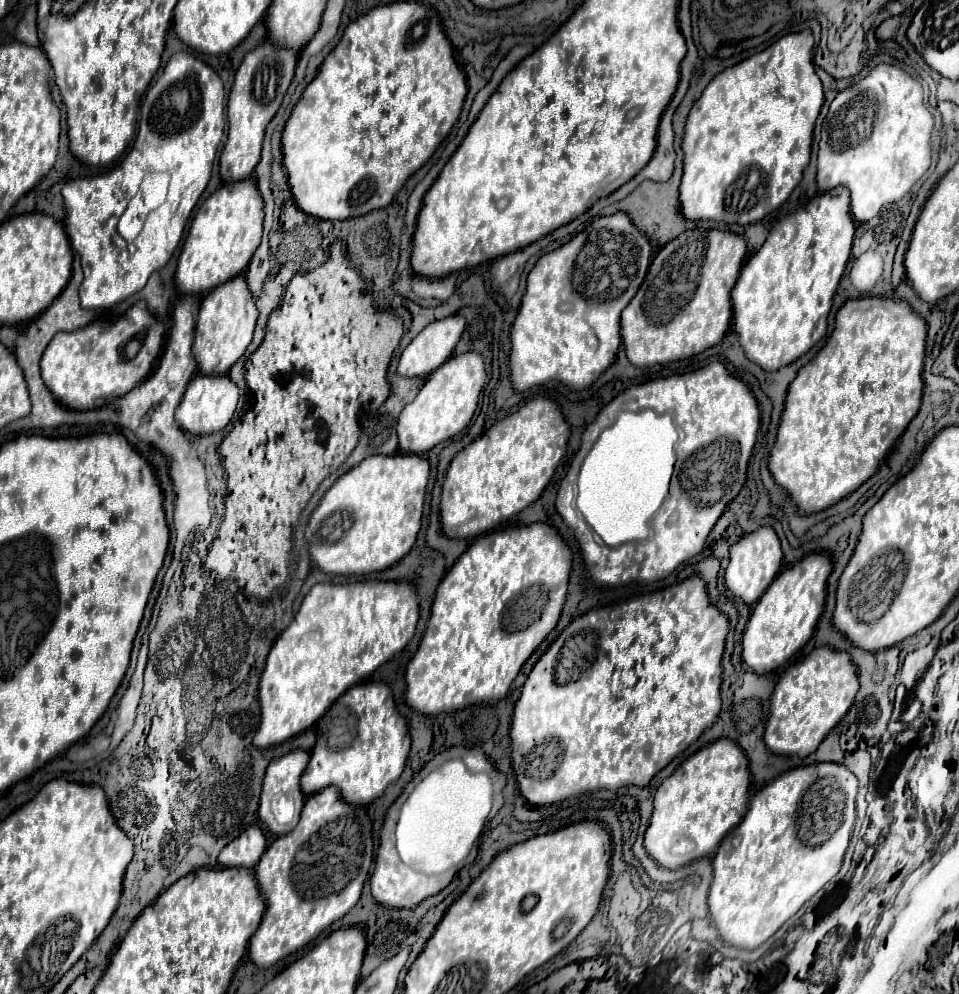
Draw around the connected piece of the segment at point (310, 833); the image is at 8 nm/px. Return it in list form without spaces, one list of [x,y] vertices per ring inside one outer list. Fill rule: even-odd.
[[[329,786],[307,798],[301,820],[297,828],[289,834],[279,836],[265,852],[257,864],[257,882],[267,900],[267,910],[257,932],[249,940],[249,956],[259,968],[269,968],[281,958],[301,950],[317,934],[329,928],[335,920],[345,916],[361,898],[363,884],[367,880],[373,860],[373,840],[371,840],[371,822],[365,808],[351,806],[339,798],[339,792]]]

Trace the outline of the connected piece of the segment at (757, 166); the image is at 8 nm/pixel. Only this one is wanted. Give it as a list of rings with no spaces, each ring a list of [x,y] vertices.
[[[791,32],[763,52],[717,74],[687,114],[683,128],[683,178],[679,204],[687,220],[753,224],[777,210],[795,190],[809,164],[813,126],[823,104],[823,84],[813,66],[811,32]]]

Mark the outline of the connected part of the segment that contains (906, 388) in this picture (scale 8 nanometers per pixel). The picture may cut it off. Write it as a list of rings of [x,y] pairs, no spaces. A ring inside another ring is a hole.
[[[867,296],[847,300],[839,308],[831,338],[789,384],[777,440],[769,454],[773,480],[793,498],[799,514],[815,514],[841,502],[877,472],[889,448],[919,412],[925,336],[925,320],[905,300]]]

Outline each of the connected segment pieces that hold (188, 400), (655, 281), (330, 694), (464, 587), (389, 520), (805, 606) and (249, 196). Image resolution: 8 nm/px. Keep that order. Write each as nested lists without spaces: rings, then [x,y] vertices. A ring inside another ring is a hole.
[[[197,374],[187,390],[185,396],[181,400],[181,404],[177,406],[175,412],[175,420],[179,422],[179,426],[191,434],[203,436],[203,434],[215,434],[219,430],[223,430],[237,408],[237,398],[239,398],[239,390],[235,386],[235,382],[231,382],[229,376],[205,376],[205,374]]]
[[[687,230],[683,232],[681,236],[677,236],[675,240],[671,240],[669,244],[665,244],[657,256],[653,258],[649,270],[647,270],[647,276],[641,284],[641,288],[637,290],[637,294],[633,296],[633,300],[629,302],[629,306],[621,312],[621,338],[623,338],[623,346],[625,346],[625,352],[627,352],[627,358],[631,360],[631,364],[643,368],[643,366],[653,366],[653,364],[667,364],[667,362],[673,362],[673,360],[681,360],[681,358],[689,358],[689,356],[695,356],[715,344],[719,344],[725,336],[725,332],[729,330],[729,324],[731,324],[731,288],[735,286],[737,282],[737,276],[739,276],[739,270],[743,266],[743,260],[745,260],[745,250],[747,250],[747,240],[739,234],[733,234],[733,232],[721,232],[721,230]]]
[[[407,582],[315,584],[267,656],[257,690],[261,724],[253,744],[269,748],[311,728],[347,688],[407,646],[417,620],[417,594]]]
[[[547,524],[492,530],[478,536],[437,586],[427,630],[405,668],[407,704],[425,716],[435,716],[477,702],[505,698],[521,666],[555,628],[565,604],[569,572],[571,550]]]
[[[419,454],[371,456],[345,472],[313,510],[305,540],[311,562],[327,574],[361,576],[389,568],[415,544],[421,528],[429,462]]]
[[[811,554],[791,568],[783,570],[775,582],[765,590],[763,598],[755,604],[747,628],[741,638],[743,662],[755,674],[769,674],[789,662],[813,636],[817,620],[825,604],[825,586],[833,570],[831,558],[825,554]]]
[[[253,180],[221,186],[197,210],[175,270],[175,288],[183,296],[205,296],[215,286],[243,274],[263,234],[263,200]]]

